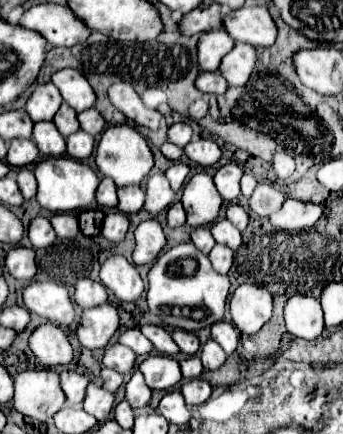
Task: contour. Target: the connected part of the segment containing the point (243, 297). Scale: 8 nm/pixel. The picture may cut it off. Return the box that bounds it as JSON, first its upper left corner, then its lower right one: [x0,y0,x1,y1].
[230,284,272,334]

